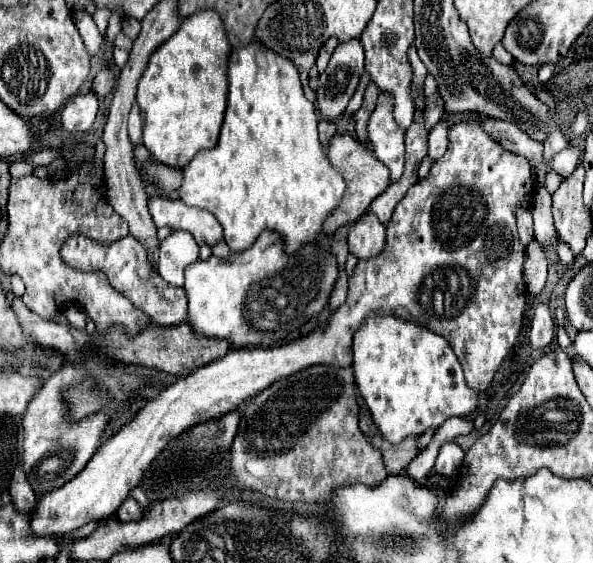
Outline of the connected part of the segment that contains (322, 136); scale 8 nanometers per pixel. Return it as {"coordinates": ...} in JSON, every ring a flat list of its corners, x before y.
{"coordinates":[[321,120,319,122,319,140,321,140,323,146,329,146,329,140,335,134,337,134,337,130,335,130,335,124,333,122,329,122,329,120]]}

